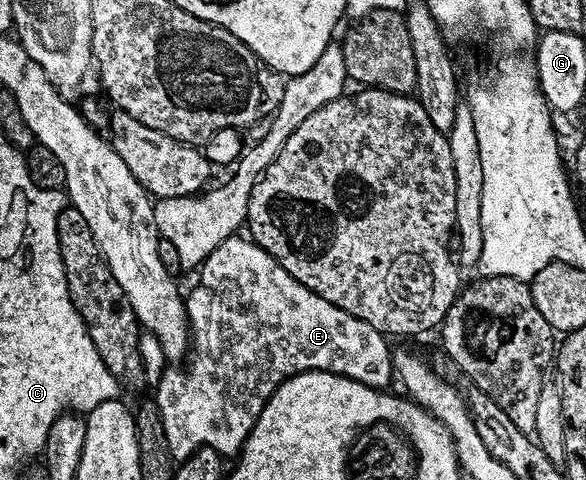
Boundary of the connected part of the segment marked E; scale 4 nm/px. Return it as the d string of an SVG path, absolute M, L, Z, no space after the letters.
M233 235L226 238L211 255L205 258L198 269L200 274L200 285L192 289L192 294L187 294L186 304L188 307L188 327L190 330L190 358L188 369L176 369L180 367L168 367L161 377L161 381L154 386L154 400L158 411L162 415L162 427L166 431L166 443L170 443L173 462L179 463L194 451L198 451L203 445L210 447L214 451L225 455L239 454L243 449L262 407L270 399L272 392L284 381L289 381L294 375L299 373L337 373L343 377L349 377L355 381L361 381L364 385L371 385L374 389L387 390L391 381L394 381L394 370L392 367L392 349L388 345L389 338L385 334L379 333L370 323L342 311L342 307L334 307L334 303L326 303L322 295L314 295L298 279L294 279L287 273L280 264L267 253L261 245L249 239L247 236Z

